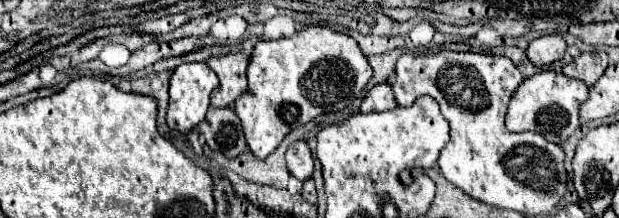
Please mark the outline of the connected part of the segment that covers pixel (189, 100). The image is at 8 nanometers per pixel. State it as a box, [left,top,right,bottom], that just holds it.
[167,62,219,132]

